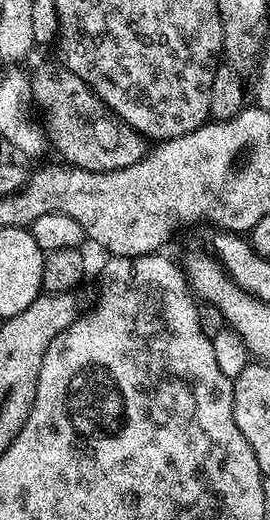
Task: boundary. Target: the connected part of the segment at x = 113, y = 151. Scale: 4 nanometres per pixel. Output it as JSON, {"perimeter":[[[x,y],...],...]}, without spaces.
{"perimeter":[[[44,66],[32,78],[32,98],[44,117],[42,130],[50,146],[64,157],[61,159],[65,163],[83,170],[106,172],[138,164],[146,153],[146,139],[113,114],[81,78],[56,66]]]}

